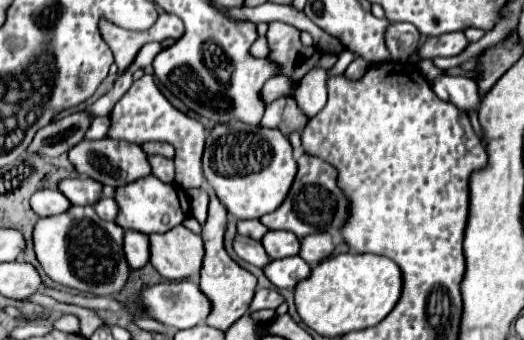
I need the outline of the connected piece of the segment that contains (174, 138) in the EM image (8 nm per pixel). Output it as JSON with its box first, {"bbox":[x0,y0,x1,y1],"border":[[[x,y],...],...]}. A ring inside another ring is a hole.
{"bbox":[108,75,204,189],"border":[[[144,75],[142,79],[134,81],[134,85],[126,91],[126,95],[116,103],[112,111],[112,127],[108,131],[108,137],[112,139],[126,139],[130,143],[142,145],[146,141],[166,141],[175,151],[175,183],[183,189],[194,189],[204,185],[202,175],[202,151],[204,151],[204,127],[200,121],[184,115],[176,107],[170,105],[170,101],[160,93],[160,89],[154,83],[152,75]]]}

